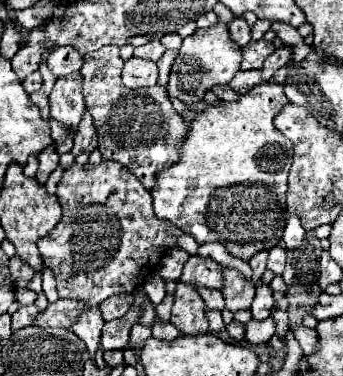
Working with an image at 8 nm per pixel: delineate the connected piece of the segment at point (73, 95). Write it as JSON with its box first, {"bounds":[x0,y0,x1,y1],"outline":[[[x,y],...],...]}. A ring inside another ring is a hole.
{"bounds":[49,72,85,130],"outline":[[[75,72],[71,76],[57,78],[49,94],[51,118],[55,118],[61,126],[69,130],[77,130],[77,124],[83,116],[85,100],[81,94],[81,86],[83,86],[83,78],[79,72]]]}

